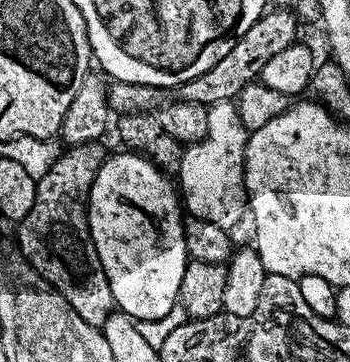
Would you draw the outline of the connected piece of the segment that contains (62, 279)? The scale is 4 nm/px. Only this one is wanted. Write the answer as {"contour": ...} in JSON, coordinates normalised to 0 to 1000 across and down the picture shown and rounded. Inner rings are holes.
{"contour":[[[286,390],[211,395],[174,414],[131,478],[103,500],[97,566],[74,599],[54,608],[51,680],[69,715],[151,793],[257,901],[294,906],[326,840],[314,776],[291,743],[280,688],[251,630],[251,536],[263,503],[303,436],[300,398]]]}

